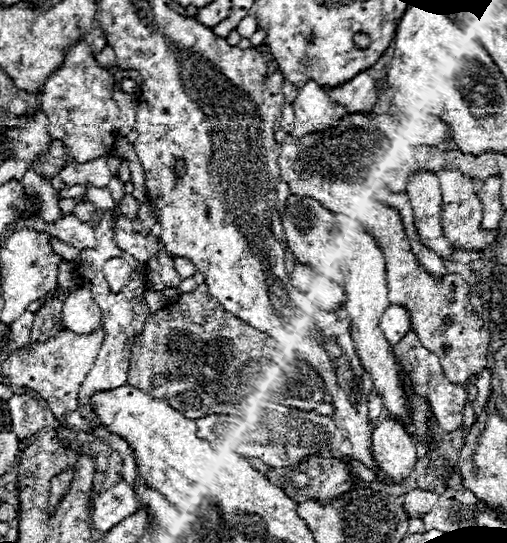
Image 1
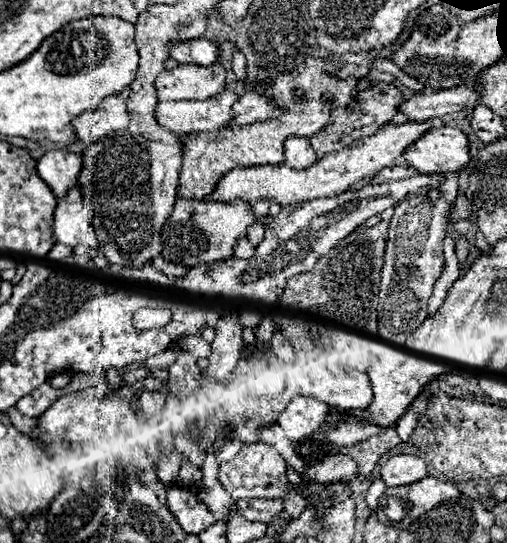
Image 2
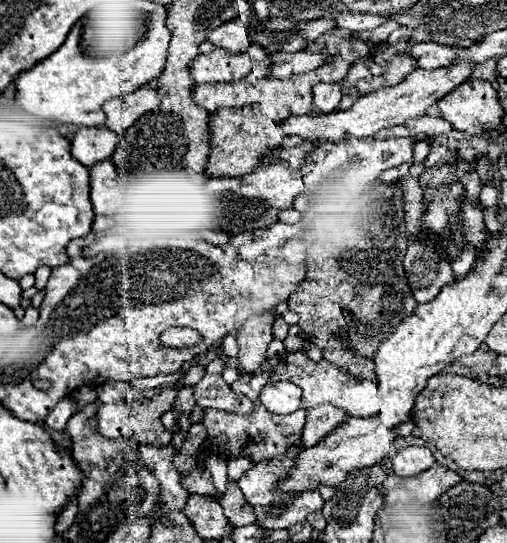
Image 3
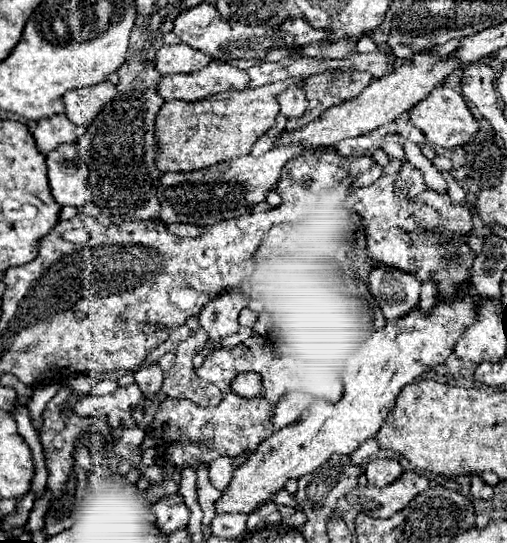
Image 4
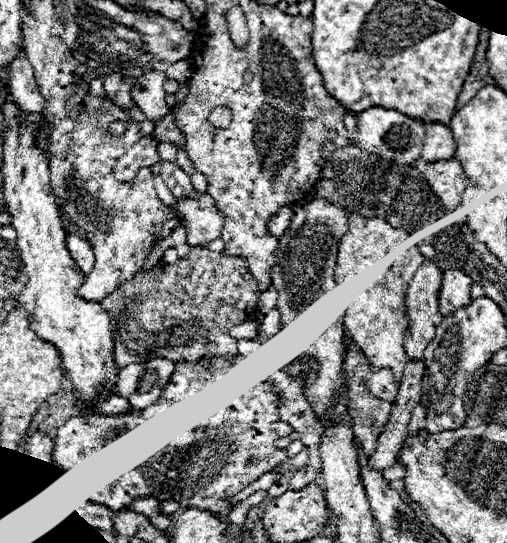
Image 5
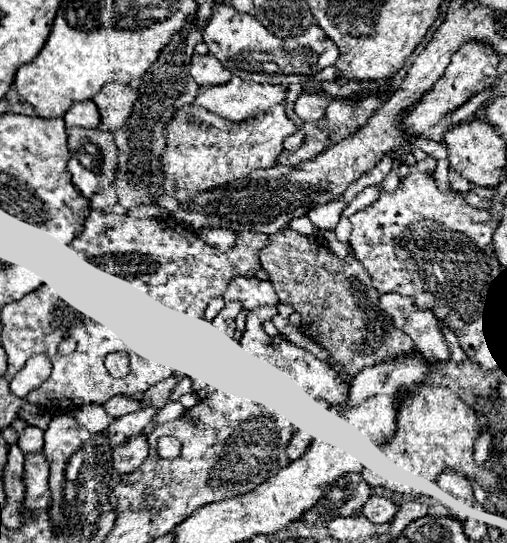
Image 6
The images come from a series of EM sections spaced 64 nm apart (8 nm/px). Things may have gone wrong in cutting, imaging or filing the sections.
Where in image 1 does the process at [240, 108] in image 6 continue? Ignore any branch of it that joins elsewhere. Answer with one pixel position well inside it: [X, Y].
[424, 193]

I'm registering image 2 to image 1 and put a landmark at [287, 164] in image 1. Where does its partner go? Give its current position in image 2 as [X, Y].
[127, 256]

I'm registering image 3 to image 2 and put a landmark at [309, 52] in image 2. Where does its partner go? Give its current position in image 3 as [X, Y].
[332, 6]

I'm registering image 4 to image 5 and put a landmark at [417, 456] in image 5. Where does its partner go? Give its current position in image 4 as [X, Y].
[344, 38]

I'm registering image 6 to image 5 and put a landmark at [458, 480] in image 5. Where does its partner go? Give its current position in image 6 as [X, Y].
[377, 13]

